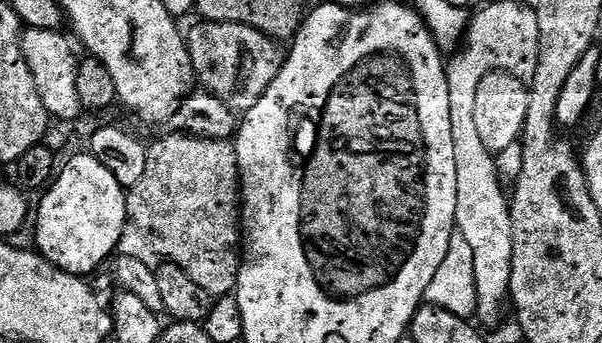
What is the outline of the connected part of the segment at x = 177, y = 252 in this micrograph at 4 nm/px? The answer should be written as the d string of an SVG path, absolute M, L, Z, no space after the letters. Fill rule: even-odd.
M173 133L174 135L166 135L163 139L158 139L153 144L147 146L148 153L148 169L144 171L144 177L140 181L140 185L129 188L126 197L126 213L129 222L133 226L138 227L148 236L152 245L157 249L159 256L167 263L175 263L180 265L180 269L184 269L184 273L188 273L188 277L192 277L192 281L196 281L196 285L200 285L200 289L208 289L208 293L215 297L221 297L231 294L238 285L238 272L240 267L240 244L243 242L244 235L240 230L240 176L238 173L238 148L233 142L225 139L200 139L196 135L188 135L185 133Z

